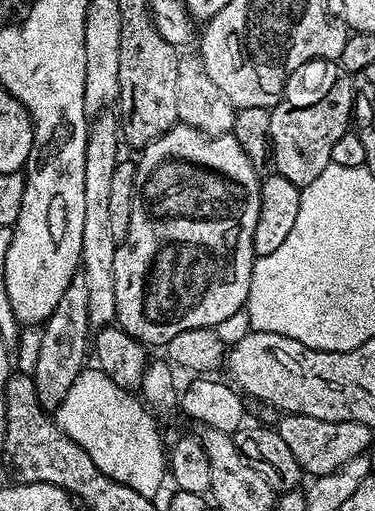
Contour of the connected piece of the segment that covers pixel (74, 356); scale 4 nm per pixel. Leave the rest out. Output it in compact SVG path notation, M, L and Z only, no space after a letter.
M84 277L74 280L63 293L63 297L51 317L46 319L40 332L41 345L37 364L32 369L33 383L37 386L37 396L46 411L56 412L57 407L67 397L71 385L86 370L85 354L91 351L91 328L87 311L87 281Z

